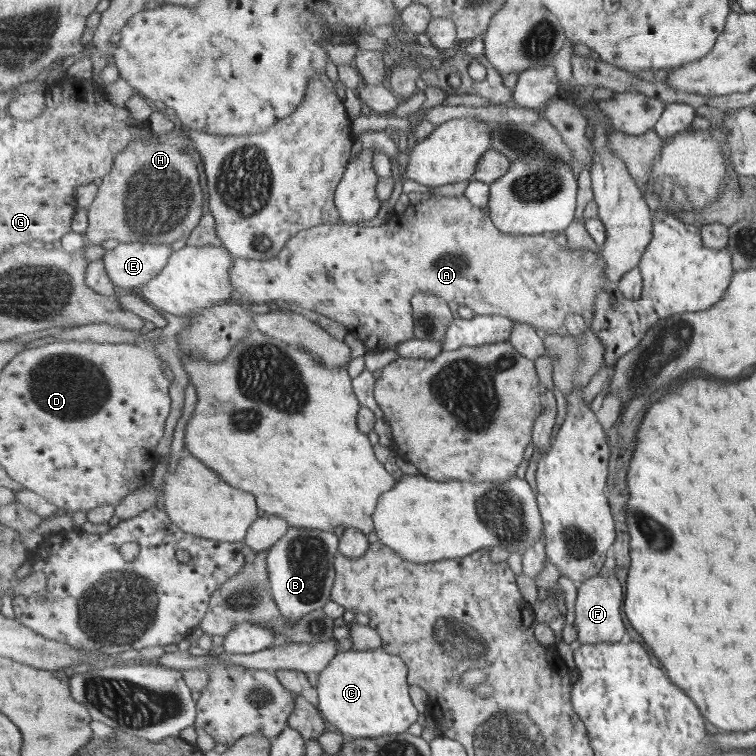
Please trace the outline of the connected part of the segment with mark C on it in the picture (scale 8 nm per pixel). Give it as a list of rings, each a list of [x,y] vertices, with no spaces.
[[[383,646],[365,650],[349,650],[340,652],[319,673],[316,692],[318,693],[318,708],[324,720],[348,738],[377,738],[385,734],[401,734],[406,732],[411,724],[419,720],[419,710],[413,706],[409,696],[409,668],[400,656],[386,651]]]

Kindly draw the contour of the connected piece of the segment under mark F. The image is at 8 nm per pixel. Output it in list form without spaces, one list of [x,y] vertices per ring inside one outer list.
[[[597,575],[587,579],[577,588],[577,599],[575,604],[575,627],[578,631],[578,640],[584,644],[595,644],[599,642],[616,643],[626,641],[628,620],[621,616],[623,606],[623,586],[617,575]]]

